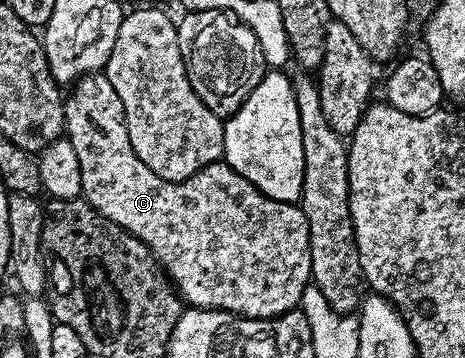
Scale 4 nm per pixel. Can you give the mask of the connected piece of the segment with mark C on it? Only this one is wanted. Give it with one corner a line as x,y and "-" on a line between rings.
103,71
91,72
89,76
82,76
75,84
71,85
64,101
64,127
66,139
72,143
78,153
78,167
82,170
82,196
88,201
90,207
98,210
110,222
122,226
135,236
156,255
156,261
168,273
175,289
180,294
185,305
194,308
217,308
223,312
235,312
237,316
249,316
251,320
271,320
273,316
280,316
283,312
293,311
303,301
304,291
309,288
312,278
312,263
310,262
310,230
306,222
306,214
299,203
286,204
262,194
249,180
242,178
242,174
235,172
229,164
217,162
198,170
190,178
179,182
163,180
134,154
134,146
130,146
130,134
126,130
122,98
118,98
114,86
110,86
108,77

